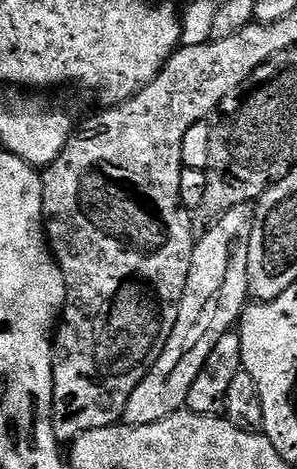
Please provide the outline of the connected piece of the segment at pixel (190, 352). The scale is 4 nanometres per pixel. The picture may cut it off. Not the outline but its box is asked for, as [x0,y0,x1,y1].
[122,205,254,425]

